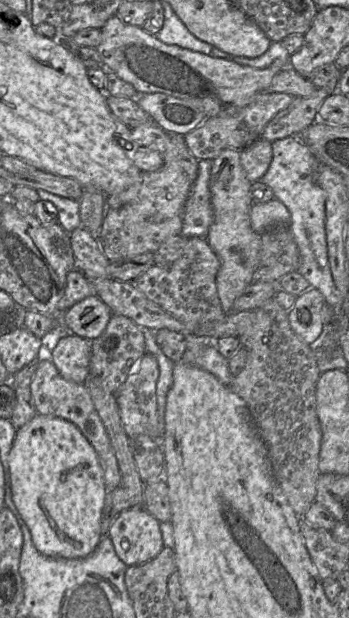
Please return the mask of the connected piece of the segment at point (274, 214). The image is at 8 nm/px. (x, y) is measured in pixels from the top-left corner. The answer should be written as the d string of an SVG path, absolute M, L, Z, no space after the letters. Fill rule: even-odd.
M275 198L266 203L253 203L250 208L250 225L259 234L275 226L289 226L289 224L288 209Z

